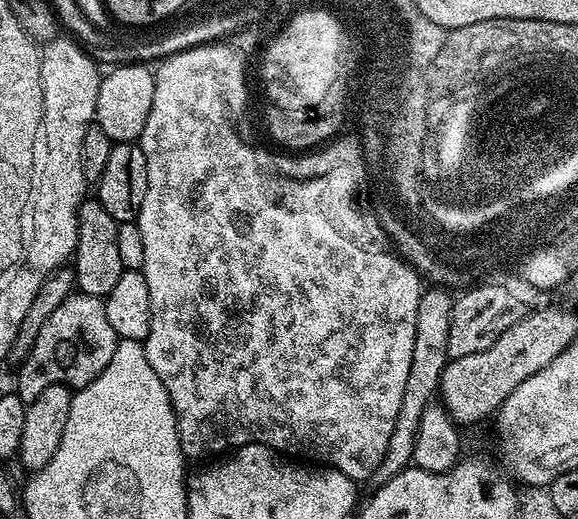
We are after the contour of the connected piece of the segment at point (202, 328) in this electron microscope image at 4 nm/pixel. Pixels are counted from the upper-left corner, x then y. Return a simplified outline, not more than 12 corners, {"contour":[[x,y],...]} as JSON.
{"contour":[[243,52],[153,70],[144,342],[187,458],[374,476],[416,343],[229,120]]}

